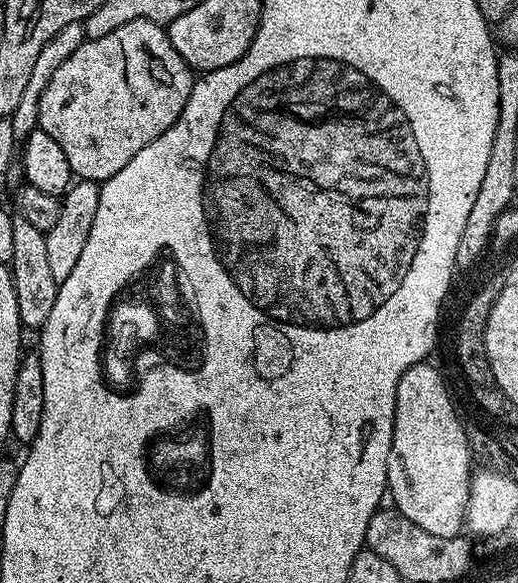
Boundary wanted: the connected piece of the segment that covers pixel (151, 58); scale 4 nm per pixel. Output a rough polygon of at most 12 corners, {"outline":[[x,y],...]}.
{"outline":[[164,25],[86,40],[37,124],[106,182],[175,124],[194,71]]}

